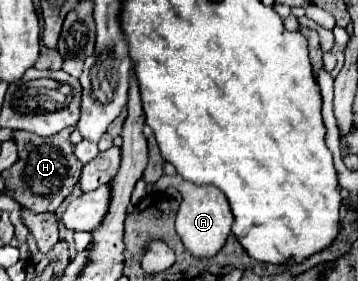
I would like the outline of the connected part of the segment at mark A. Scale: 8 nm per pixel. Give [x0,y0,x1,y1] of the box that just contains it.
[156,173,234,257]

